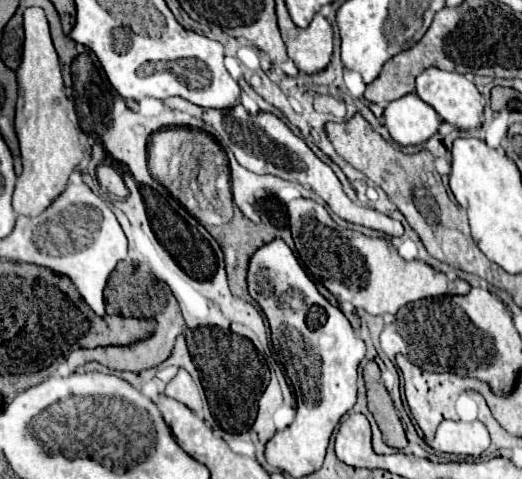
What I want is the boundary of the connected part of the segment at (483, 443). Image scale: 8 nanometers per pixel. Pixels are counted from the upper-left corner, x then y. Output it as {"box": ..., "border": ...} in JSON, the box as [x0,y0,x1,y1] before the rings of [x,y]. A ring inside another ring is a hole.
{"box":[429,423,489,457],"border":[[[441,423],[429,445],[435,451],[479,457],[489,449],[489,433],[483,423]]]}

